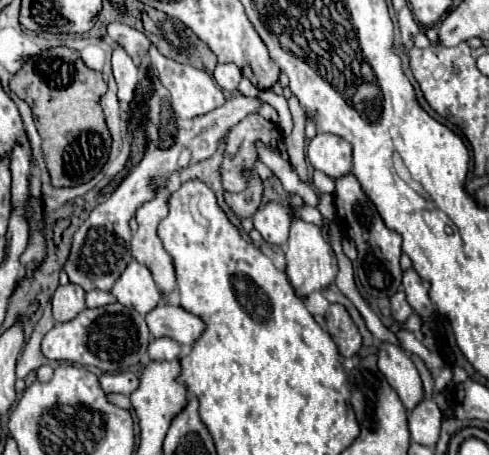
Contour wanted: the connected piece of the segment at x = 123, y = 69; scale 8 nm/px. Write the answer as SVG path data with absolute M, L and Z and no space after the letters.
M115 46L111 64L113 64L115 82L117 82L117 86L119 86L119 102L123 102L123 104L133 102L135 90L137 90L137 84L139 84L139 70L137 70L137 66L135 66L133 60L123 52L121 46Z

